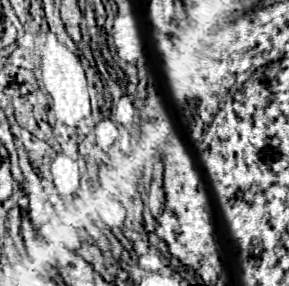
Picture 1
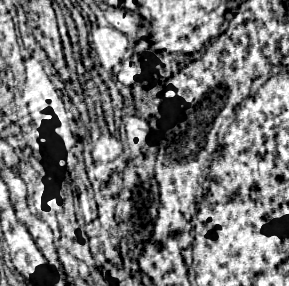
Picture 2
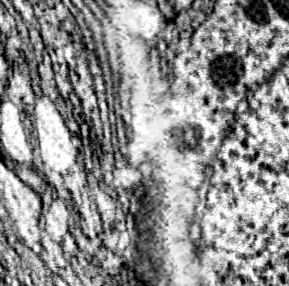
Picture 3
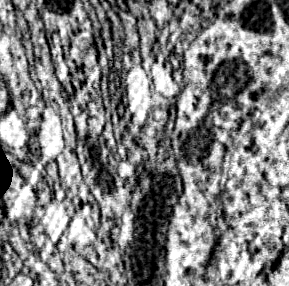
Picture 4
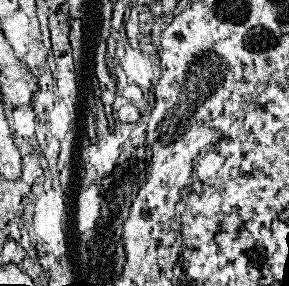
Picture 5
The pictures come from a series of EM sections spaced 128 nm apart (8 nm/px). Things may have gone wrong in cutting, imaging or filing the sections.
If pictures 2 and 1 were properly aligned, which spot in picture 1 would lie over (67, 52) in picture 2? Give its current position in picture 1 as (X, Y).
(93, 33)

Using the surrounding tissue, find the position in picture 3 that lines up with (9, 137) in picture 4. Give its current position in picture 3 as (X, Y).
(12, 147)

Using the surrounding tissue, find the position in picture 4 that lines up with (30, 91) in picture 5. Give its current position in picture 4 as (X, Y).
(20, 114)

